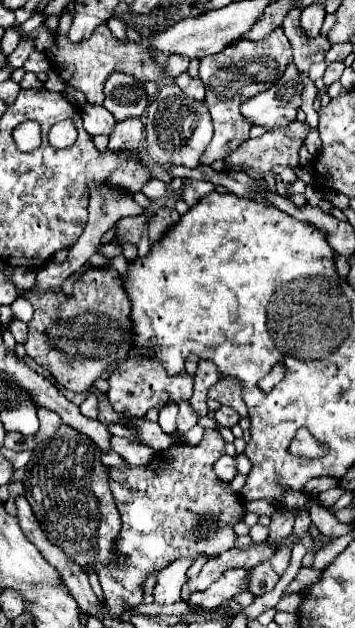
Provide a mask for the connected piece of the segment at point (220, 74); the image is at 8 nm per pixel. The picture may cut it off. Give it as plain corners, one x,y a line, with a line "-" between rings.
282,27
274,29
262,41
242,39
220,51
220,55
210,55
208,59
200,61
200,79
206,87
206,105
214,123
214,137
202,153
202,165
210,165
216,159
226,159
240,143
248,139
252,123
240,115
240,105
252,95
270,89
284,75
290,61
292,45

